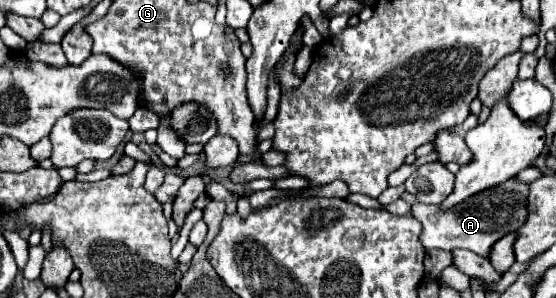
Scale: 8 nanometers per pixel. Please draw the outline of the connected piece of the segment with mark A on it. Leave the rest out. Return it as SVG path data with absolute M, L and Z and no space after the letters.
M508 180L490 188L488 192L480 192L480 196L470 196L468 200L444 210L438 204L412 204L410 214L422 224L420 240L426 250L456 250L466 248L480 256L488 256L492 244L502 236L514 232L524 224L526 218L526 202L528 202L528 184L520 184Z

